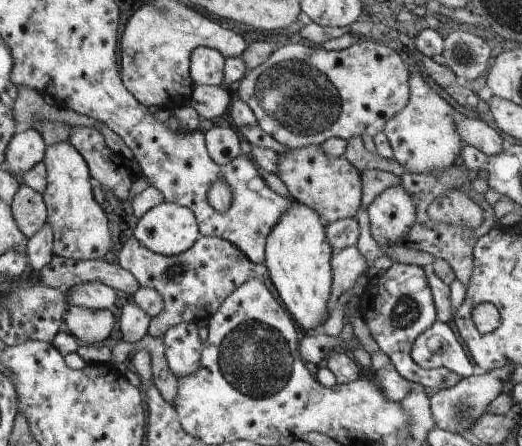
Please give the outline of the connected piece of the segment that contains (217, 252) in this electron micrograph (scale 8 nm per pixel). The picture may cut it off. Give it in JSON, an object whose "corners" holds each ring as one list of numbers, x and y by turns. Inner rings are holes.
{"corners":[[201,236,192,248,176,256,152,252,132,237,124,243,118,258,120,269,133,273,139,287,153,288,164,299,164,310,151,317,147,333,161,339,169,328,177,324,208,320,221,308,225,299,248,280,258,278,264,282,267,275,270,276,264,263,255,263,238,245,218,236]]}

